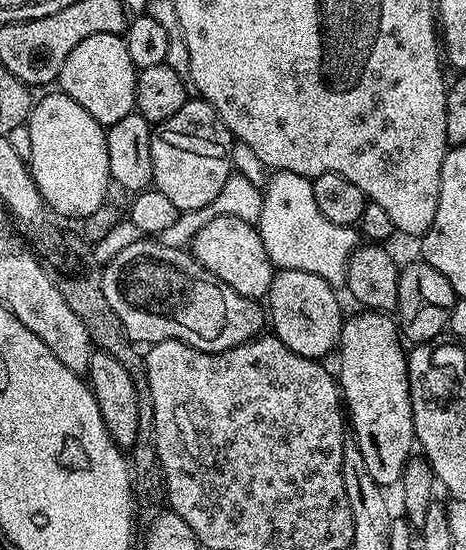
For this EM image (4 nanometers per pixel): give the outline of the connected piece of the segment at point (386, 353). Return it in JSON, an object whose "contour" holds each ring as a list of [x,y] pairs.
{"contour":[[[356,311],[352,318],[345,320],[340,327],[338,354],[340,353],[340,373],[338,384],[346,406],[346,417],[350,422],[351,436],[356,438],[358,451],[362,451],[362,460],[366,463],[370,475],[382,487],[394,486],[401,480],[409,458],[413,456],[417,444],[414,419],[411,411],[410,383],[407,375],[407,357],[405,342],[397,322],[392,321],[384,311]]]}

